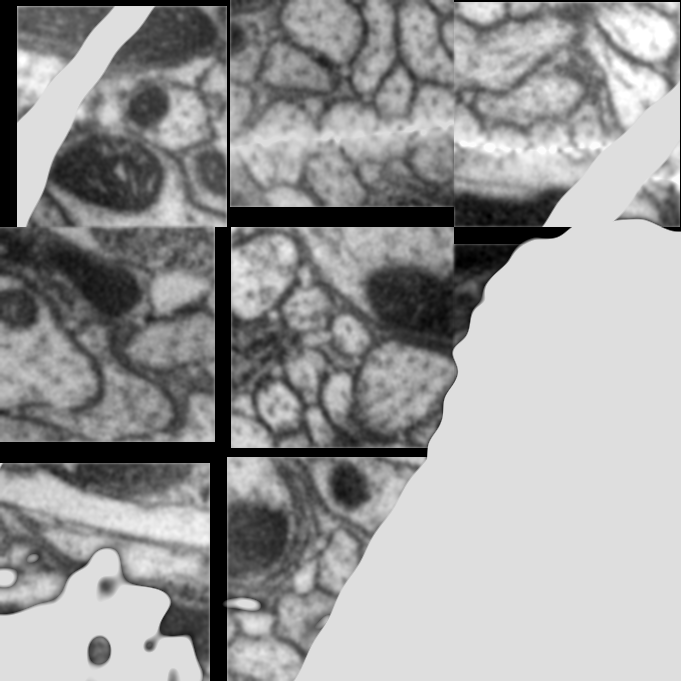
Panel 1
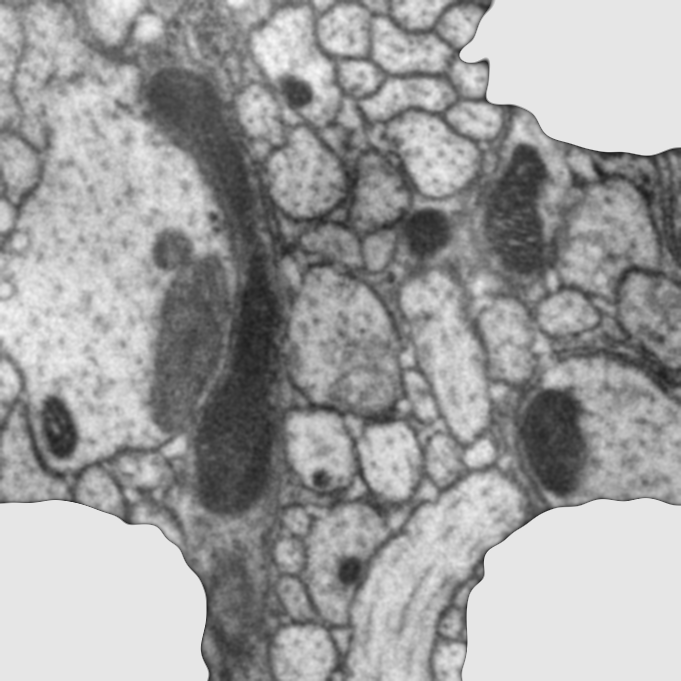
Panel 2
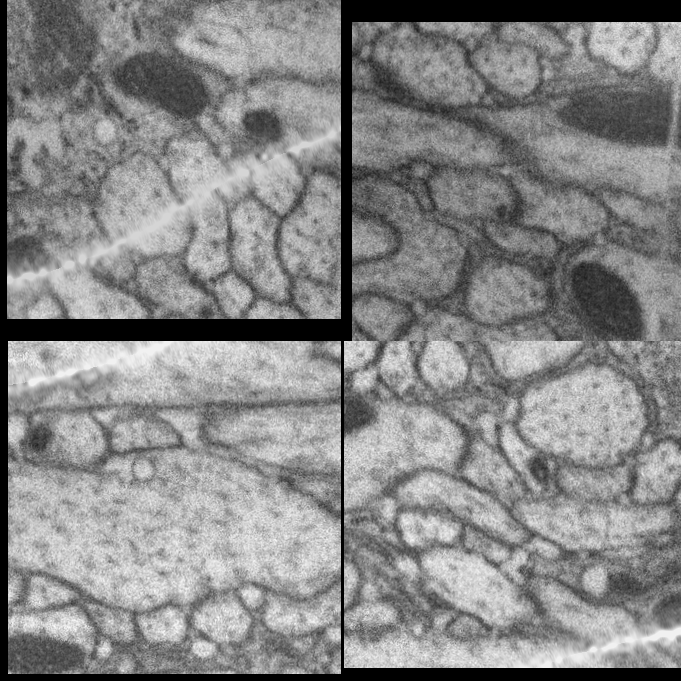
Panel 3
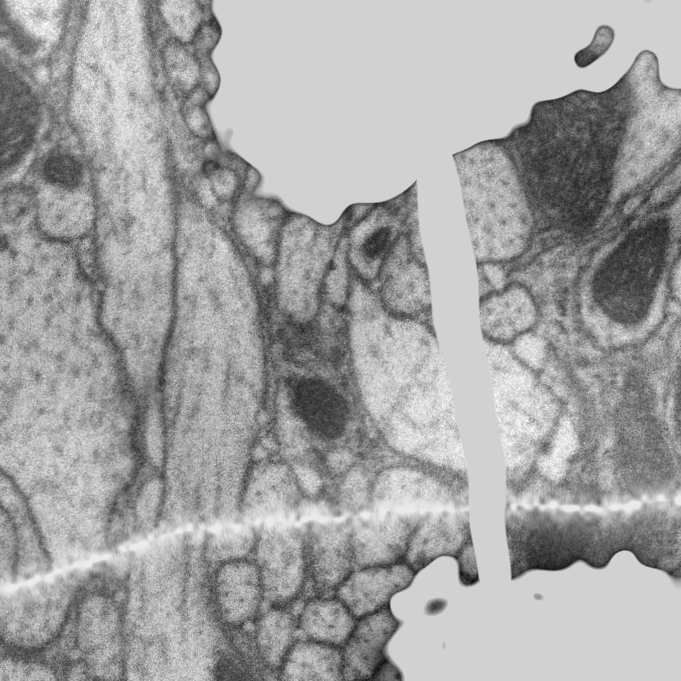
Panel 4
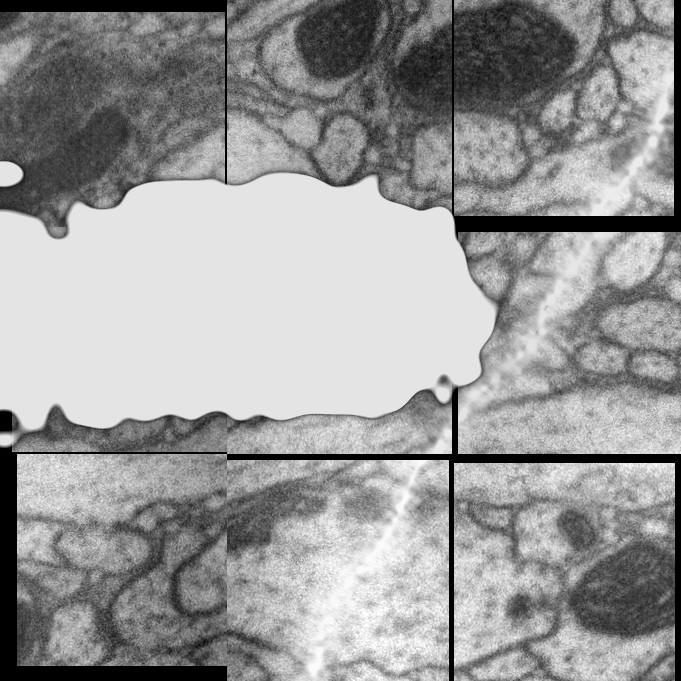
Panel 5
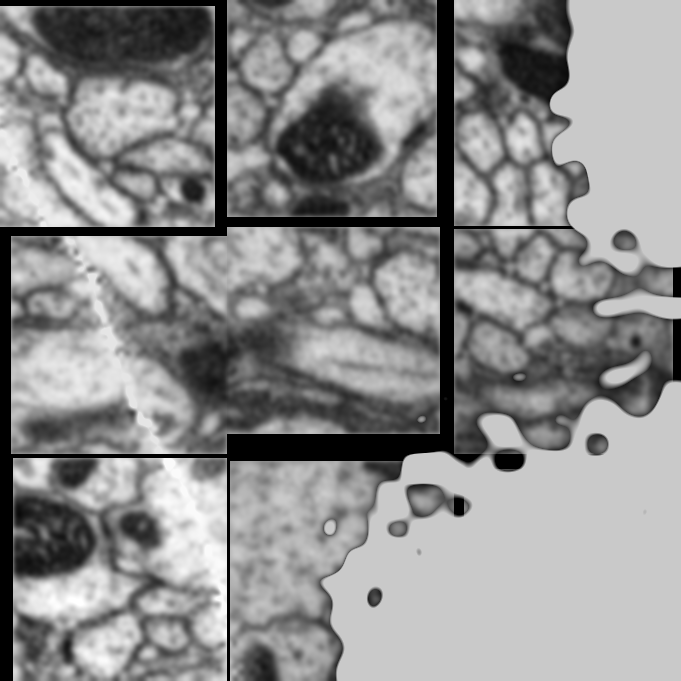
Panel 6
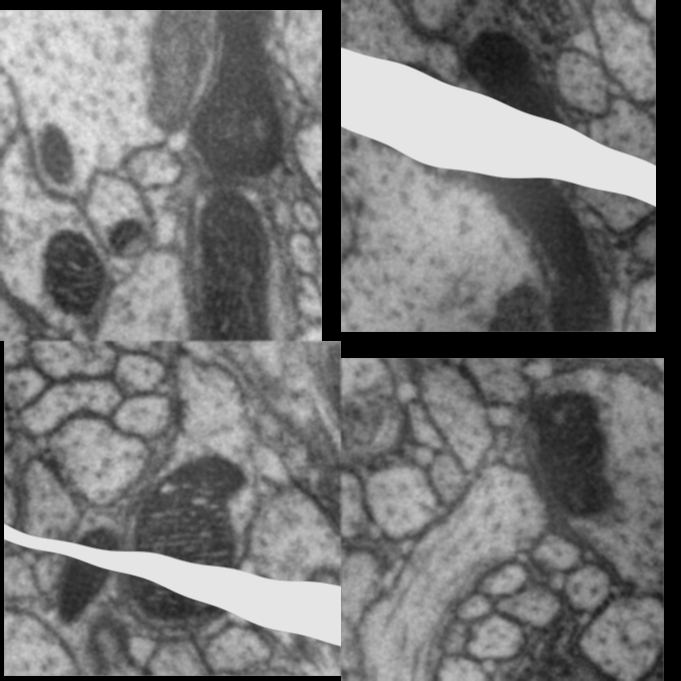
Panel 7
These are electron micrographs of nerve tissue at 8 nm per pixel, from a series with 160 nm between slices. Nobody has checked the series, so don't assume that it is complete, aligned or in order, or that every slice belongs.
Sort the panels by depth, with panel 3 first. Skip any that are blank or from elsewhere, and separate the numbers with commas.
3, 4, 5, 6, 1, 7, 2

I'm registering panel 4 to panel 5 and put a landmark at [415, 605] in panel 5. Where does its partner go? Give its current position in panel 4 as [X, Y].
[9, 358]

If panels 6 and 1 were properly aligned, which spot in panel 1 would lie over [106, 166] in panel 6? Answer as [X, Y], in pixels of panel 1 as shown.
[397, 421]

